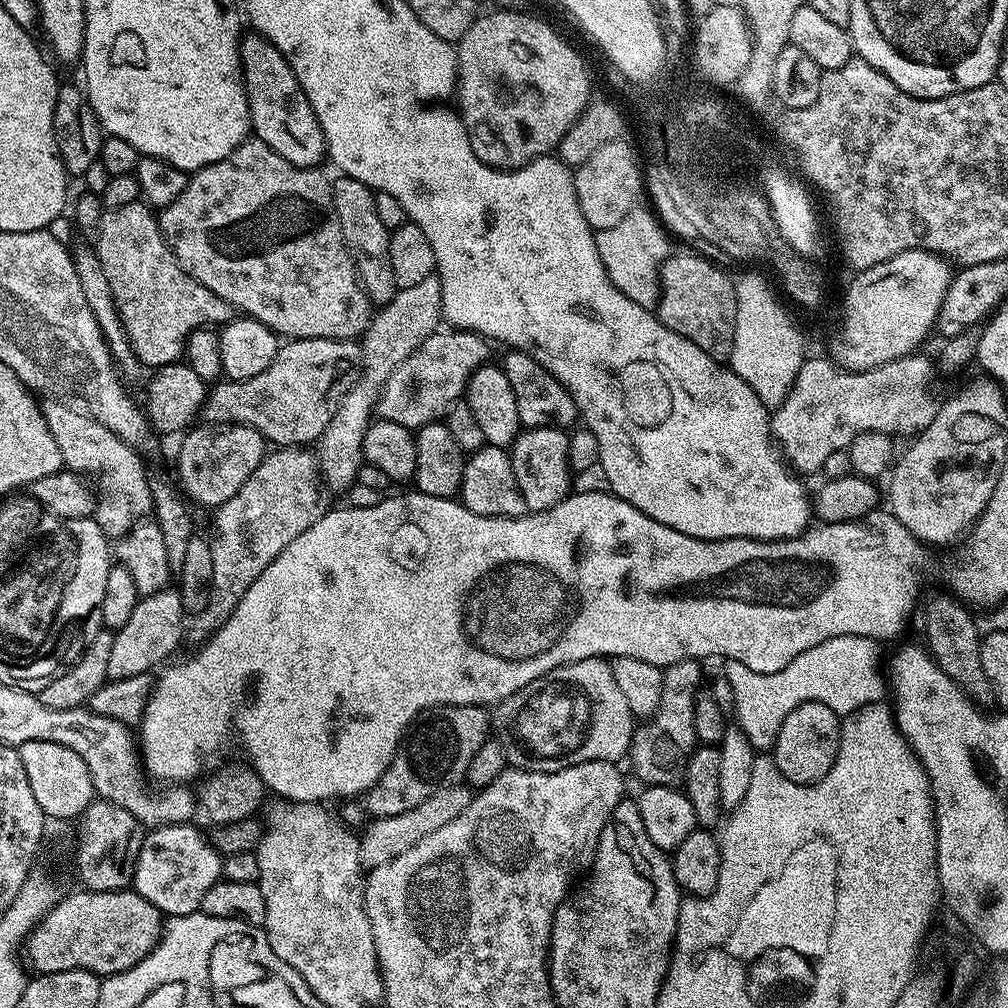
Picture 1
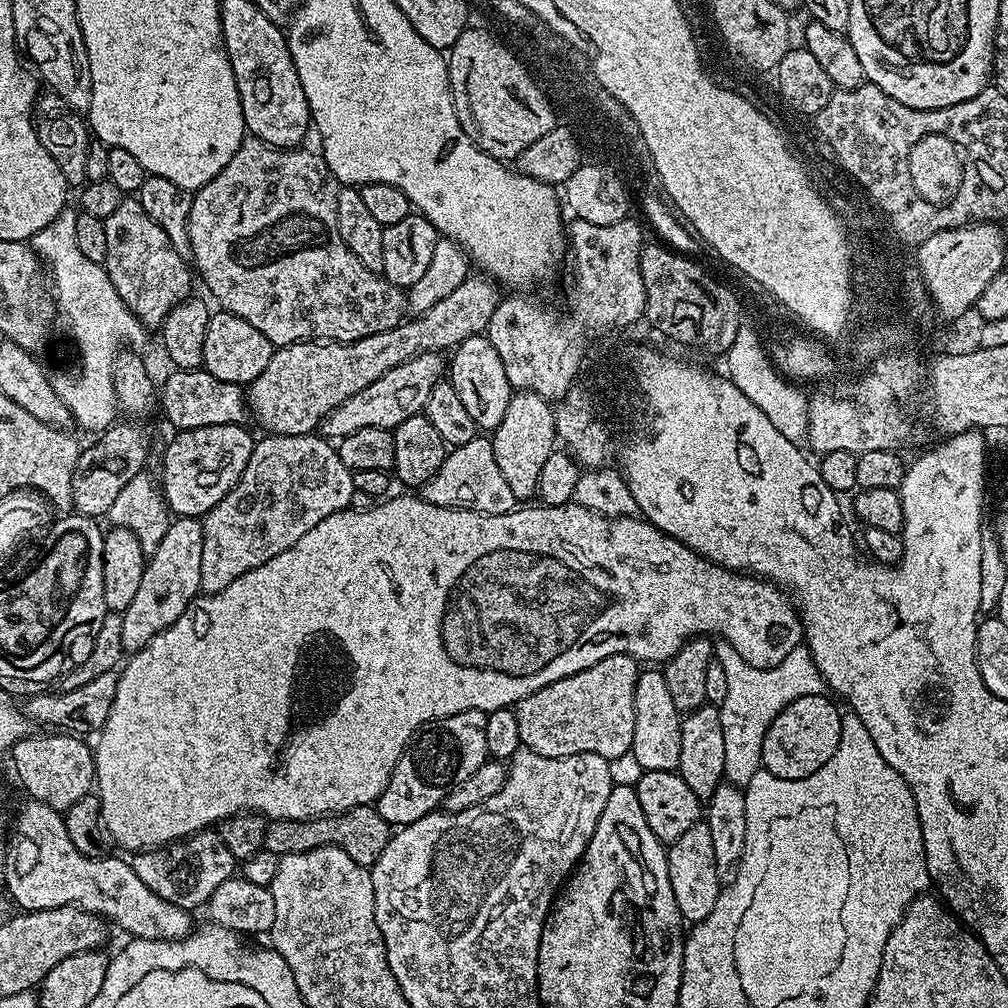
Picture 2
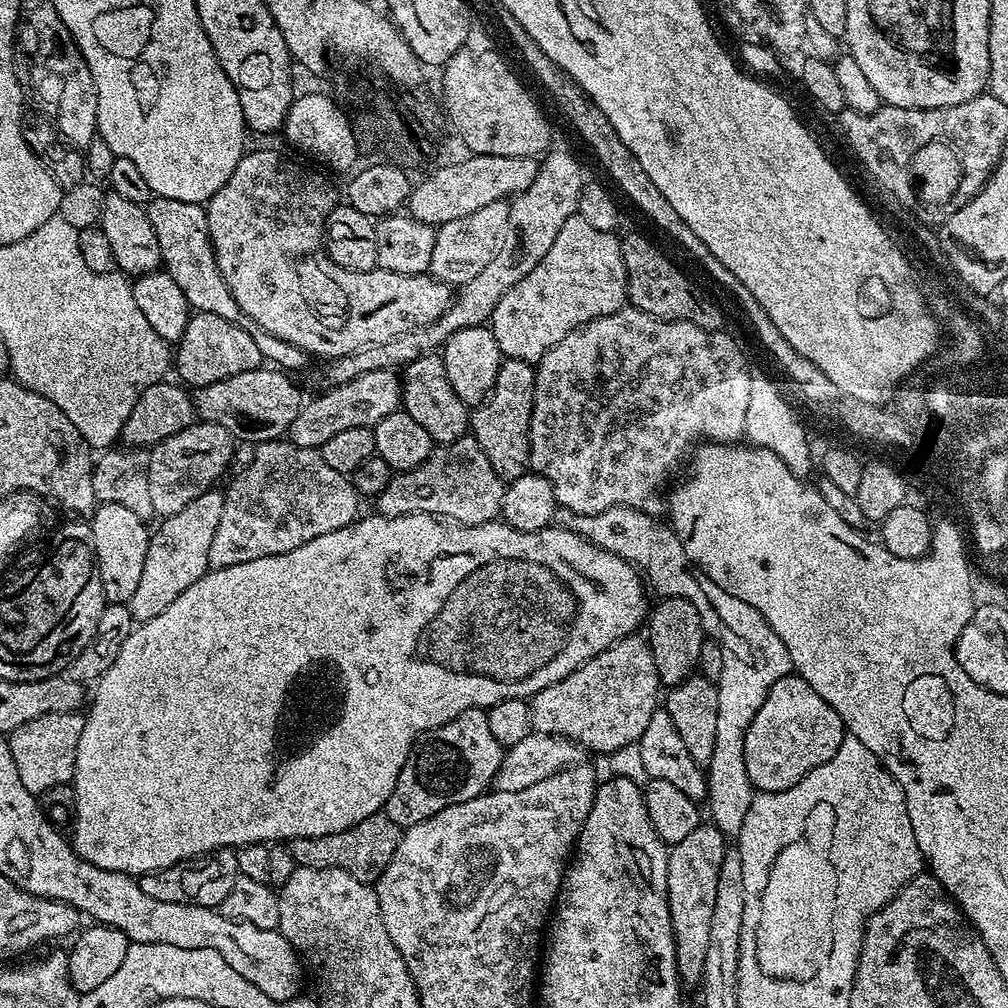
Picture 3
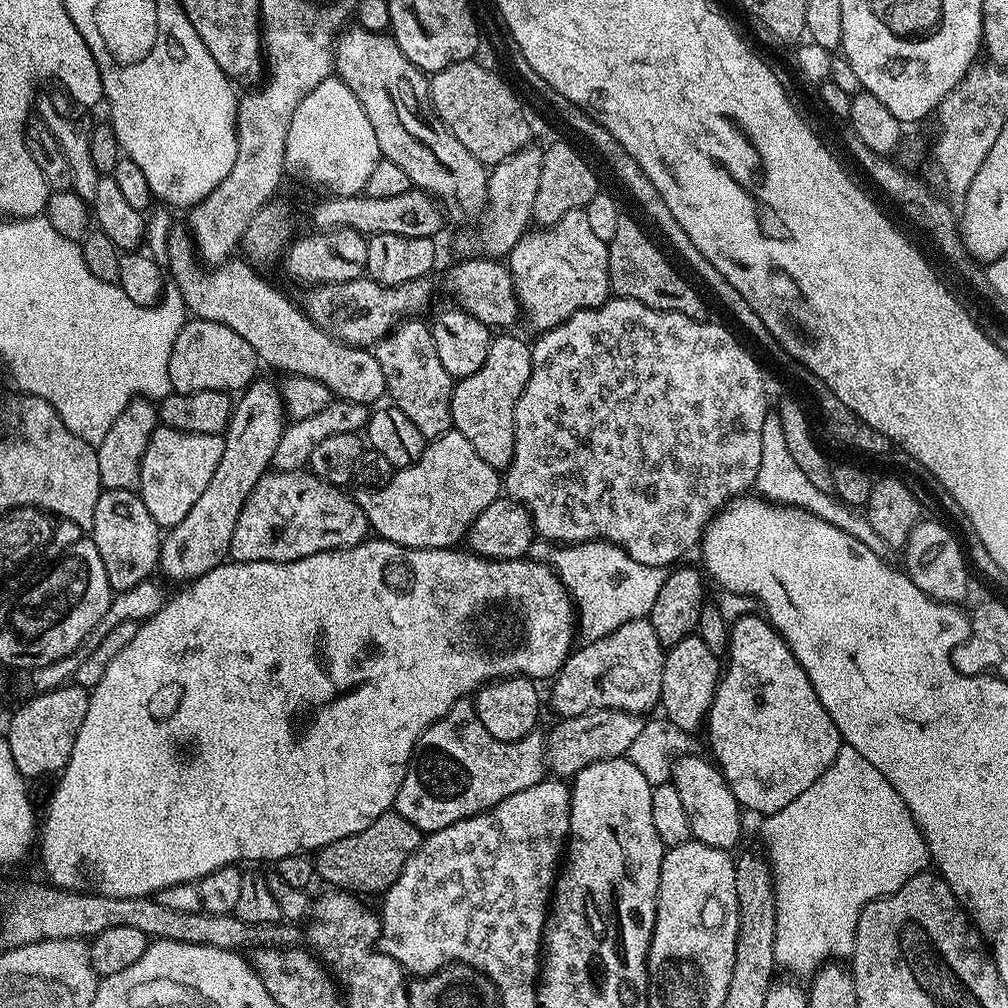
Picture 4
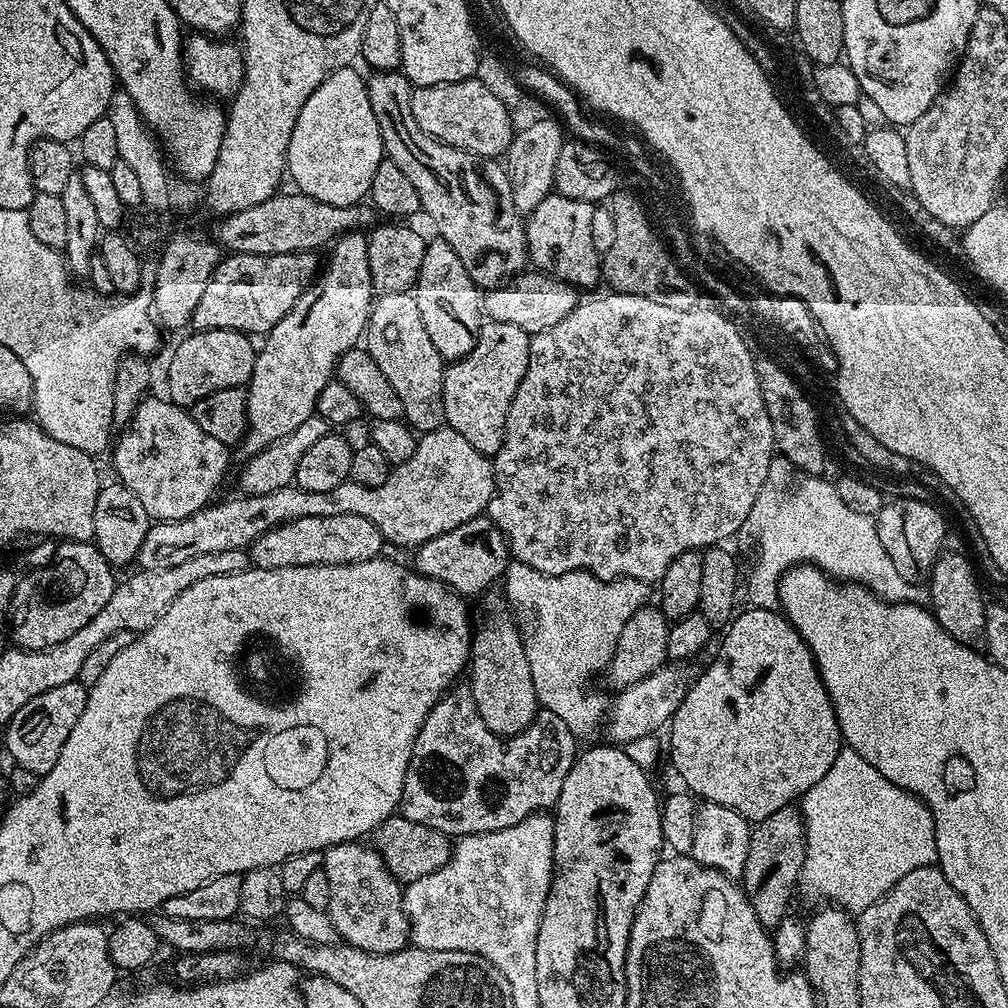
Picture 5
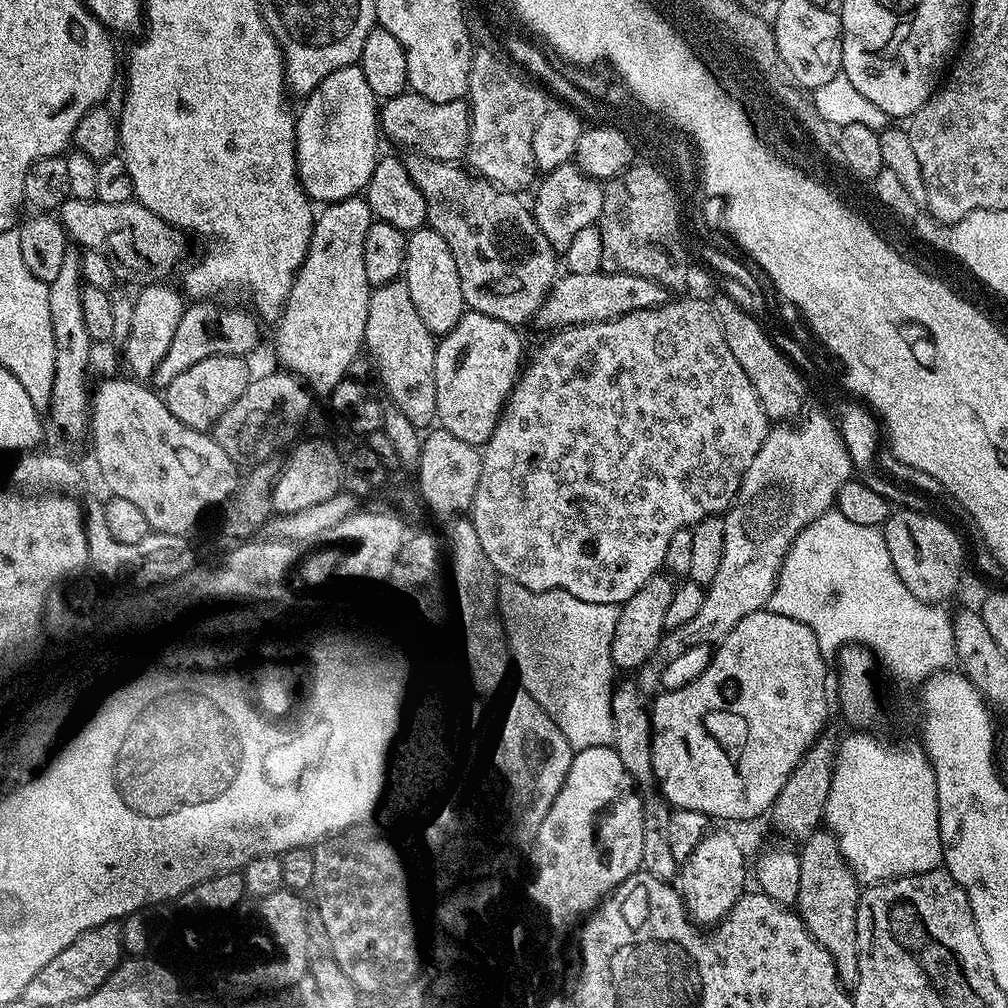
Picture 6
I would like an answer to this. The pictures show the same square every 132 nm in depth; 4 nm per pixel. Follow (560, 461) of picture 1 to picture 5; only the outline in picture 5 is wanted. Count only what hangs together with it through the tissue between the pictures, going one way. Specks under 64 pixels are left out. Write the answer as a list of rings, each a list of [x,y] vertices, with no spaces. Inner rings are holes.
[[[493,320],[485,323],[478,334],[478,342],[470,354],[461,360],[453,360],[445,367],[444,385],[442,386],[442,402],[446,406],[444,423],[447,427],[458,430],[474,450],[489,458],[495,458],[506,434],[506,418],[510,414],[510,402],[514,402],[514,394],[526,374],[526,366],[530,362],[530,333],[518,330],[518,326],[510,326],[510,322]]]

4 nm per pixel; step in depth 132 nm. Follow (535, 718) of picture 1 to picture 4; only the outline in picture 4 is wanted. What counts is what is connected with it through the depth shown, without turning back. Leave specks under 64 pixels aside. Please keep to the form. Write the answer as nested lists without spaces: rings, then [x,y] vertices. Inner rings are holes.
[[[651,619],[631,620],[609,636],[589,640],[582,646],[569,655],[552,682],[552,708],[557,717],[581,716],[603,708],[645,714],[660,704],[666,650],[658,642],[658,634],[654,634]]]

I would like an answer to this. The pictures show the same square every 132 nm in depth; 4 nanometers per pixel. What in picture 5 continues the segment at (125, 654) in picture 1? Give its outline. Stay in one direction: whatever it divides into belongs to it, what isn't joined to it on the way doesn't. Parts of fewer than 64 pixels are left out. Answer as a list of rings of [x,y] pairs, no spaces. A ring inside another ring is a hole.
[[[363,231],[347,232],[345,236],[339,238],[331,245],[328,260],[323,265],[322,271],[317,275],[315,281],[308,285],[303,294],[298,298],[298,302],[294,302],[294,306],[286,314],[286,318],[282,318],[272,329],[263,337],[264,345],[259,345],[256,353],[256,361],[254,362],[254,370],[252,377],[246,385],[246,395],[248,397],[248,429],[244,431],[242,441],[243,455],[245,457],[257,456],[262,449],[270,446],[274,442],[278,442],[278,438],[286,438],[286,434],[292,433],[298,426],[302,426],[302,422],[306,422],[306,418],[310,418],[316,412],[316,399],[318,394],[322,394],[324,387],[334,378],[336,363],[342,358],[342,354],[346,354],[351,348],[357,347],[361,343],[362,337],[365,335],[368,327],[368,314],[372,311],[374,303],[374,289],[372,279],[370,278],[370,258],[366,254],[366,246],[368,245],[367,235]]]

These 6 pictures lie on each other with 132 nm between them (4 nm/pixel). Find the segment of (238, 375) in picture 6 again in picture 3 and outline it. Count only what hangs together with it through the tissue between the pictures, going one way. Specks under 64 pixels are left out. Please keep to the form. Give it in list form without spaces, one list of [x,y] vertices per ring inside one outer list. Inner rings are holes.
[[[193,314],[174,348],[174,372],[192,390],[210,386],[210,382],[222,382],[222,378],[234,378],[234,374],[246,374],[246,370],[254,370],[261,364],[260,351],[247,327],[235,320],[218,318],[218,314]]]

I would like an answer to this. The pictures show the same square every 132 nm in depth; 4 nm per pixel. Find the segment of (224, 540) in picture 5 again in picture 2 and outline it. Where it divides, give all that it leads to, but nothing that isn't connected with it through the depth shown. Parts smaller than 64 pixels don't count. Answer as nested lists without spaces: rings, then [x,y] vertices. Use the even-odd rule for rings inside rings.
[[[477,434],[466,446],[449,451],[442,466],[424,483],[422,499],[434,506],[482,512],[485,516],[506,514],[518,504],[502,470],[498,470],[498,462],[494,462],[492,441],[484,434]]]

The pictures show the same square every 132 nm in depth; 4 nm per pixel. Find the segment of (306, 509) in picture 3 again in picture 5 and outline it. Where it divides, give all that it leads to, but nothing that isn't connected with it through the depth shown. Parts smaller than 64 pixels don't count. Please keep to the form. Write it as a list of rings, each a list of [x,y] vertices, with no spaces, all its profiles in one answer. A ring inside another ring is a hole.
[[[338,514],[328,518],[298,518],[288,524],[279,524],[262,534],[253,544],[248,545],[246,553],[249,561],[258,568],[289,568],[290,566],[310,566],[311,564],[353,564],[363,560],[375,560],[381,555],[380,547],[385,547],[384,535],[370,522],[354,514]]]

